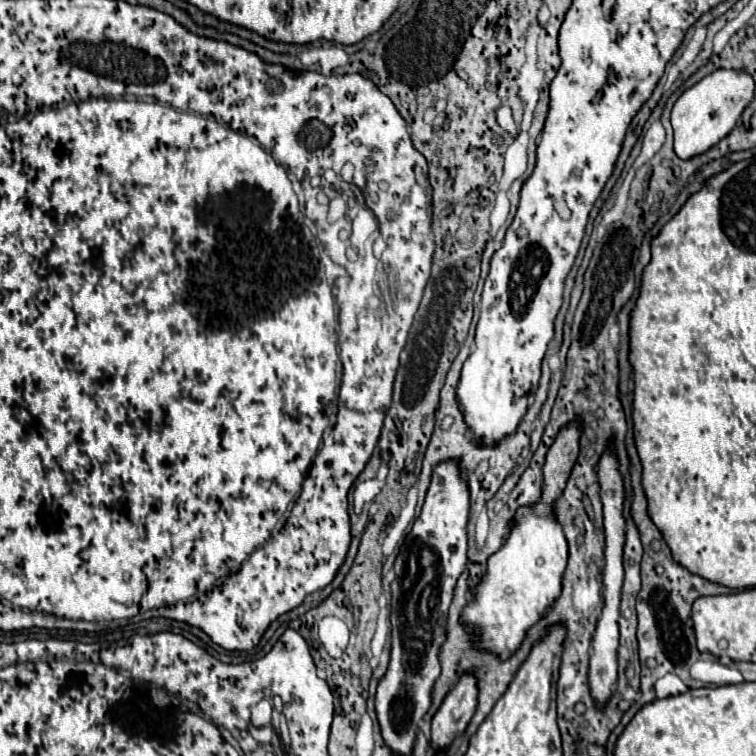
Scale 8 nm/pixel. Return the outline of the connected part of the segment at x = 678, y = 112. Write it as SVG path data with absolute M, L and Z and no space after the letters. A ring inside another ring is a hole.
M715 70L695 86L685 90L671 112L677 156L687 160L695 154L709 150L721 138L725 138L735 128L735 122L741 116L743 108L753 100L753 90L753 78L747 72L735 70Z

